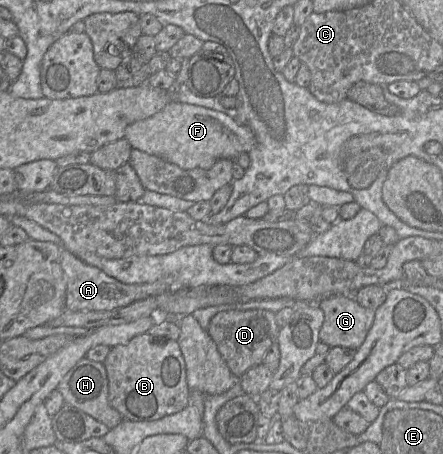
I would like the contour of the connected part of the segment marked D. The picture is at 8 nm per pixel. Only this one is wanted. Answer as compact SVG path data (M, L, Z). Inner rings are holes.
M249 309L217 313L211 319L207 332L215 342L230 371L239 378L248 369L262 363L267 350L276 341L279 329L274 312Z

